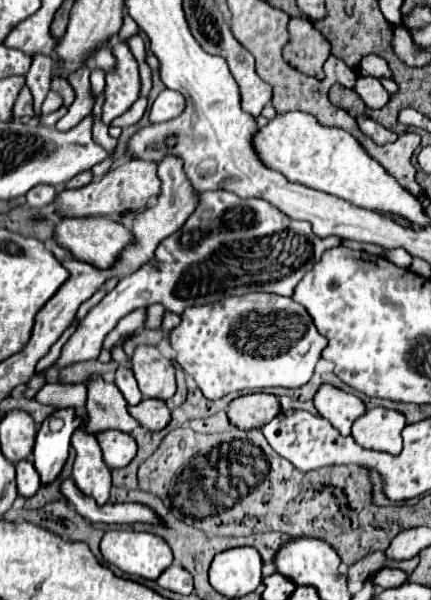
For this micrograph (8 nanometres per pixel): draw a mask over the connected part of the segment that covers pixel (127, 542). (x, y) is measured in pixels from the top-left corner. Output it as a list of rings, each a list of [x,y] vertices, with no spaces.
[[[107,531],[101,539],[101,555],[107,563],[119,567],[123,573],[145,579],[157,579],[173,561],[169,545],[159,535],[147,531]]]

